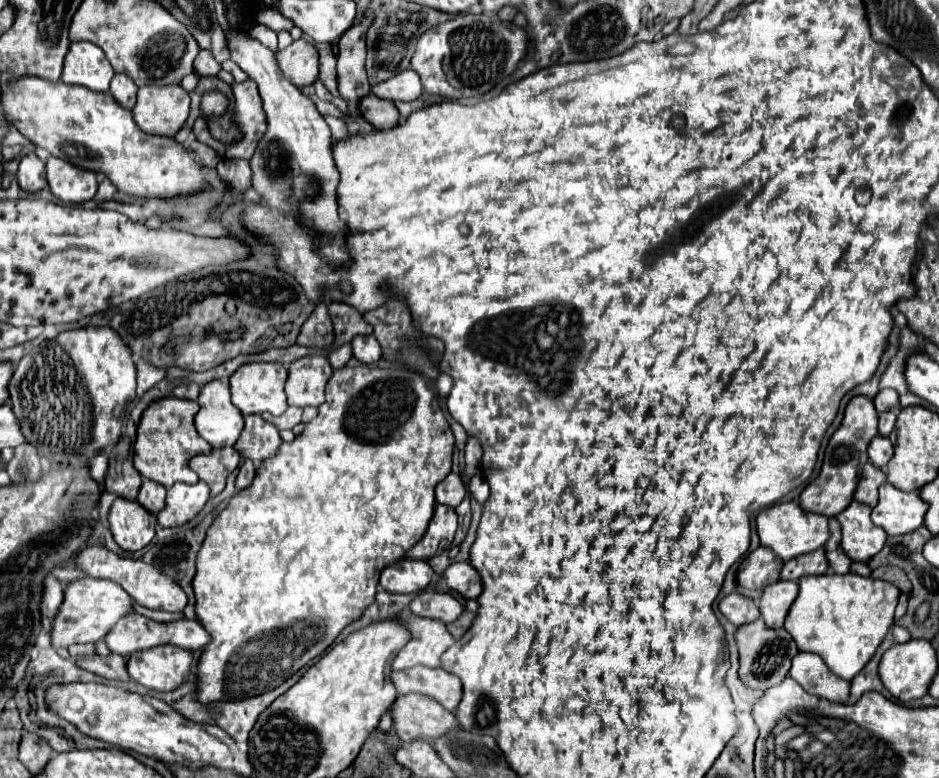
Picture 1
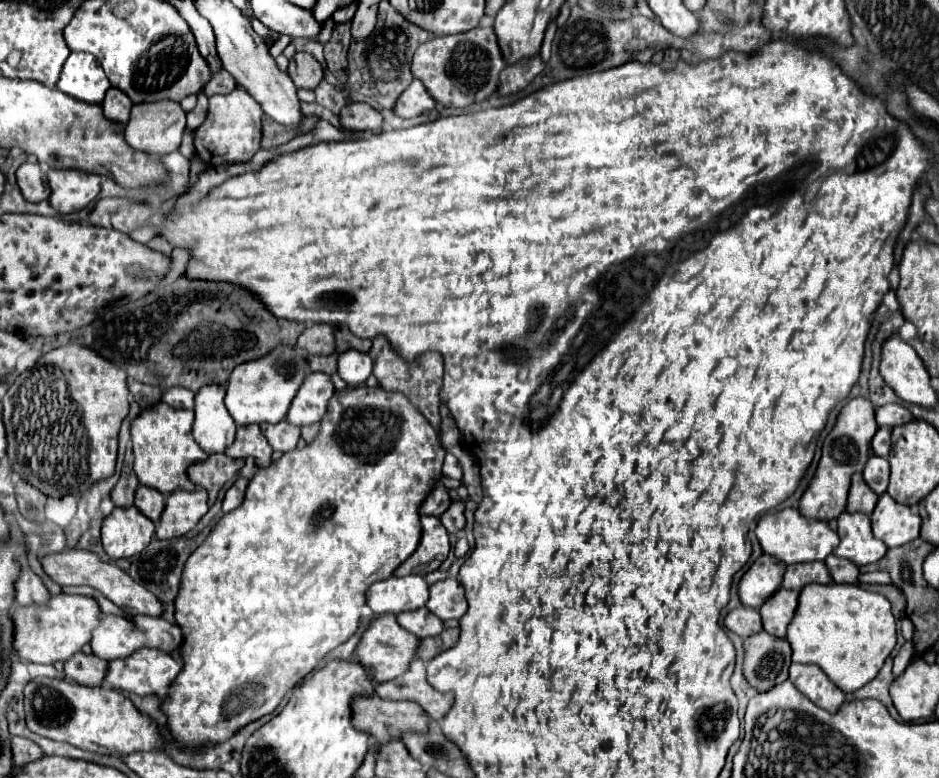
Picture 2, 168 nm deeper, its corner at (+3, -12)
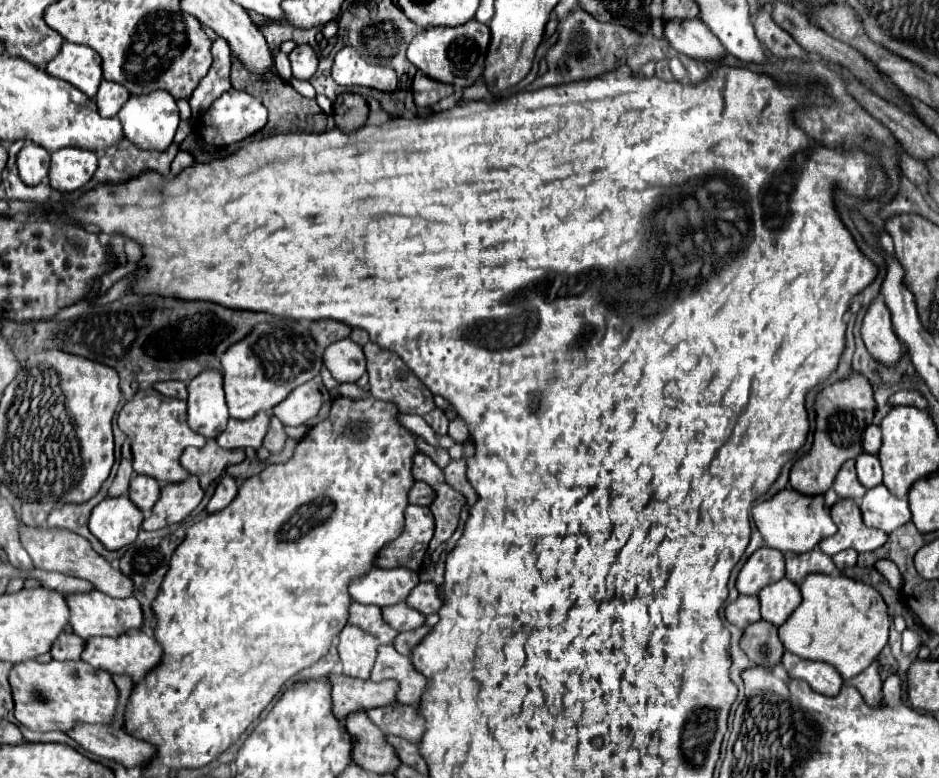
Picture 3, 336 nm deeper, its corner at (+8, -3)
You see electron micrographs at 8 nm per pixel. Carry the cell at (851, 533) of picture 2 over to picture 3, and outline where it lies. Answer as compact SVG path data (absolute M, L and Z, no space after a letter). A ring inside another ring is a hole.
M840 499L830 507L830 515L834 523L838 525L836 535L824 539L818 545L826 555L834 555L842 549L856 549L858 553L864 551L874 551L882 547L888 539L882 529L870 529L864 525L860 507L856 501L850 499Z

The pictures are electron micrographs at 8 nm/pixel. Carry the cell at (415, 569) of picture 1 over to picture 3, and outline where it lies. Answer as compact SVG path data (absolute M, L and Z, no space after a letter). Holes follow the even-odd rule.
M372 567L368 573L356 577L348 585L352 601L364 605L396 605L406 601L410 591L420 583L418 573L412 569L378 569Z

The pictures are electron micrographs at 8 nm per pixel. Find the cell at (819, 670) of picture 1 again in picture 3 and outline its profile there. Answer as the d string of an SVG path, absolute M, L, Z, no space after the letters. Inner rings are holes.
M786 651L782 657L782 665L790 673L790 677L808 681L810 687L822 695L836 695L842 687L842 677L830 663L802 659Z

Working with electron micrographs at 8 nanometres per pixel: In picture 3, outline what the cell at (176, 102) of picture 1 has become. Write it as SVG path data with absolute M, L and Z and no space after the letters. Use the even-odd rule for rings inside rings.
M154 91L148 95L132 95L130 101L122 107L122 113L118 113L118 119L122 123L124 137L136 145L138 149L156 149L164 151L174 139L176 127L178 127L178 105L174 97L166 91Z

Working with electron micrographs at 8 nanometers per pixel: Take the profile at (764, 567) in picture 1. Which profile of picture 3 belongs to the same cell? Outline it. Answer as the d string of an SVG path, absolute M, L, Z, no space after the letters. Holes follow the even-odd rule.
M762 547L754 551L742 567L736 587L742 595L756 595L764 585L784 577L784 555L778 549Z

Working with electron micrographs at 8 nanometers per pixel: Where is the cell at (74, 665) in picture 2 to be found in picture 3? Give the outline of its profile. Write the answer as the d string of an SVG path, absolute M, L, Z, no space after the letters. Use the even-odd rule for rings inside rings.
M60 633L58 639L54 641L50 653L56 661L78 661L80 655L82 655L82 649L84 649L84 641L82 637L74 635L74 633Z

